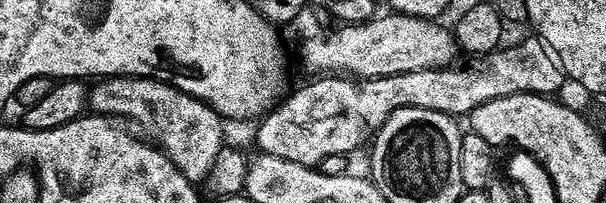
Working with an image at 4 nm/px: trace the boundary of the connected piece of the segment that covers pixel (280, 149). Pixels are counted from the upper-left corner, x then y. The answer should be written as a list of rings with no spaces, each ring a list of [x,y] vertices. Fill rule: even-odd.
[[[527,34],[517,45],[504,47],[482,57],[481,64],[483,68],[459,68],[460,66],[426,68],[413,70],[409,74],[376,76],[360,80],[344,78],[339,74],[320,75],[312,79],[315,80],[312,84],[297,89],[295,93],[292,91],[286,98],[280,99],[278,104],[258,121],[259,129],[255,132],[255,140],[259,143],[258,151],[273,154],[273,158],[287,158],[289,162],[301,162],[307,168],[319,168],[322,160],[327,160],[330,156],[343,156],[346,152],[353,151],[363,139],[364,141],[368,139],[372,130],[377,130],[387,121],[391,112],[402,108],[437,110],[446,116],[463,118],[486,100],[501,98],[514,92],[558,93],[555,91],[562,86],[563,80],[568,79],[562,62],[534,34]]]

